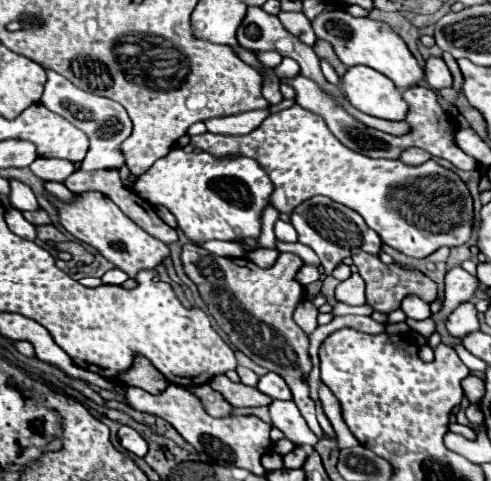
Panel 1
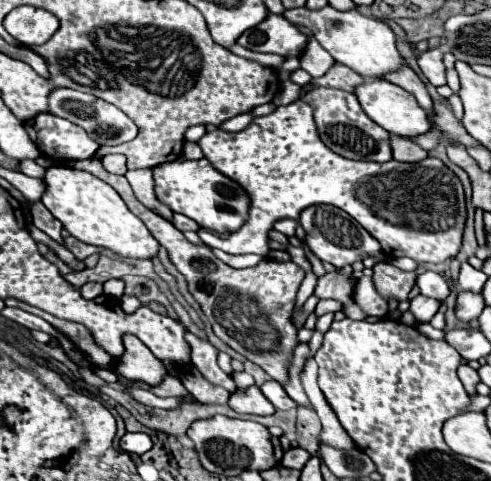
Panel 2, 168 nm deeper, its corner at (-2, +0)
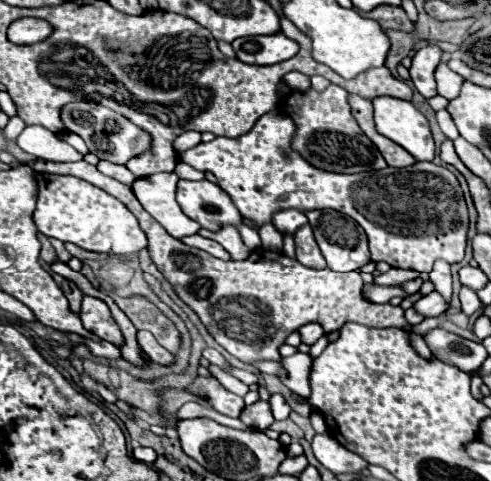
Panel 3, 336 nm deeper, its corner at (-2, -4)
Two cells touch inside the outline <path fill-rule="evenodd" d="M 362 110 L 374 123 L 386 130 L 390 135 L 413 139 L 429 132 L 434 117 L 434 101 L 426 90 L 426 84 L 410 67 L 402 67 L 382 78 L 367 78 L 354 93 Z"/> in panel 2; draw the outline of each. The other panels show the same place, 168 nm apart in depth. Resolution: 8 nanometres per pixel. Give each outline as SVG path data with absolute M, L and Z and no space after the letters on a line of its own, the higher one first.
M402 67L402 69L398 69L398 72L392 72L383 77L389 80L391 84L396 84L399 88L409 92L416 98L418 105L424 109L429 118L434 117L434 101L432 101L428 90L426 90L426 84L412 68Z
M384 77L365 79L354 90L353 94L356 95L358 103L368 115L368 118L390 133L390 135L413 139L415 136L425 135L425 132L429 132L433 125L431 119L424 112L424 109L418 105L414 96L403 90L403 88L399 88L396 84L391 84Z

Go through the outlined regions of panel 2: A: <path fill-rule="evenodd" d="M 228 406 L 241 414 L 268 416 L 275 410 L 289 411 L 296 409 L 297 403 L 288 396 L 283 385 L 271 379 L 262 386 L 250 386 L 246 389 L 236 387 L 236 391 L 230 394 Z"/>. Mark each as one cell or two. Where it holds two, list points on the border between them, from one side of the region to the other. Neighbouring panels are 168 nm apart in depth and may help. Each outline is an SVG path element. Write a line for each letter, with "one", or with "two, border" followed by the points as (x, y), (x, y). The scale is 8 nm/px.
A: two, border (260, 387), (261, 393), (277, 409)

